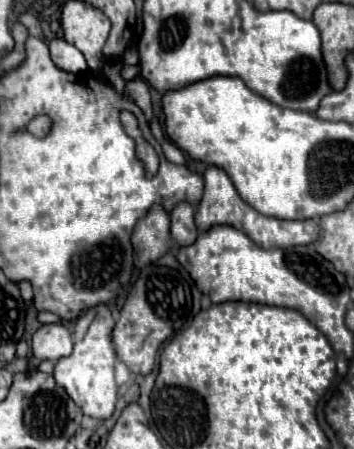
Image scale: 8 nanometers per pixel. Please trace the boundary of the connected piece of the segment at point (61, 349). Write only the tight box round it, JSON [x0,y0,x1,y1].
[31,323,73,361]

